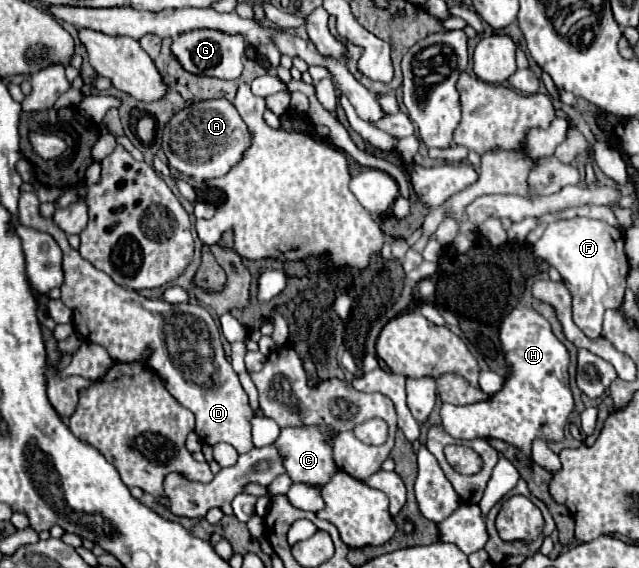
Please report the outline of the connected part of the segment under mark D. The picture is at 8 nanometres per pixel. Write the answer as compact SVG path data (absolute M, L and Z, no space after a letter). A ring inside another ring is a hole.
M21 192L17 218L19 224L27 228L51 234L63 250L61 268L65 280L61 300L73 310L73 328L83 340L103 346L115 362L139 362L143 354L149 352L147 366L165 380L169 394L183 408L195 414L195 432L203 444L227 442L239 454L253 448L249 422L253 410L245 390L241 388L239 376L225 358L217 324L205 308L191 306L189 302L167 304L161 300L149 300L115 284L107 274L97 270L69 246L67 236L53 224L51 218L39 216L39 200L35 192Z

